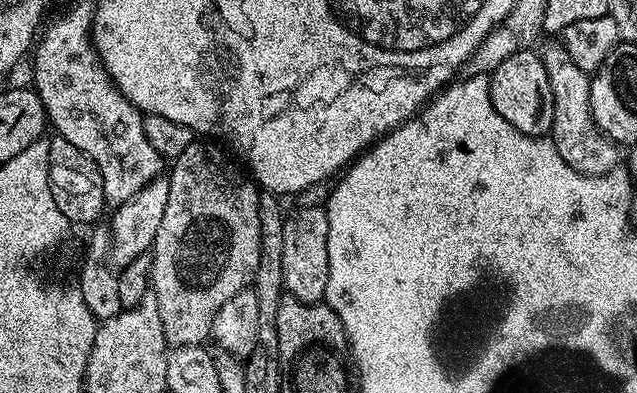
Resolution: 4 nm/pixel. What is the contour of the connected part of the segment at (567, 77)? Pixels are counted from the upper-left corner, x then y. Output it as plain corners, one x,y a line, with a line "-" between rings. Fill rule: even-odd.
554,41
546,48
541,48
542,64
548,73
548,85
552,85
552,101
554,102
554,130
552,138
560,157
572,168
585,175
607,175
619,166
619,144
613,143
599,131
592,117
590,108
591,76
580,69
568,57
561,42

